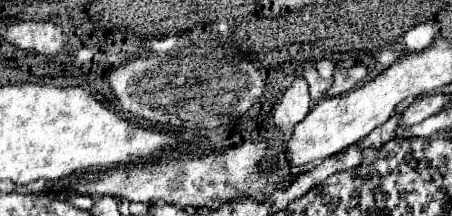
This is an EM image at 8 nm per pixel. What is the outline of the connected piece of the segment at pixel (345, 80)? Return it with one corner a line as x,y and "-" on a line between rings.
356,64
356,66
350,66
350,68
342,68
342,70
336,70
336,72
334,72
334,84
332,84
332,88
328,90
326,96
344,94
344,92
356,88
356,86
364,80
366,74
368,74
368,70
366,70
366,66
362,66
362,64

